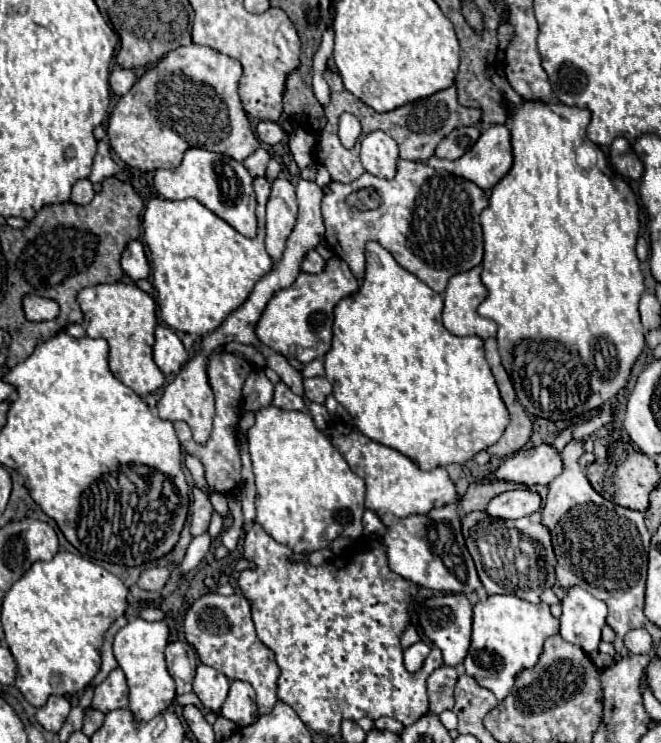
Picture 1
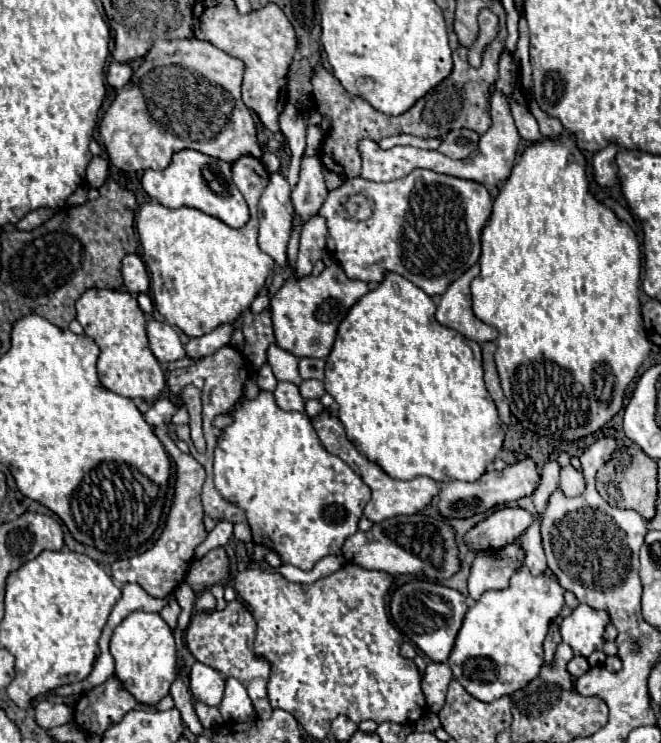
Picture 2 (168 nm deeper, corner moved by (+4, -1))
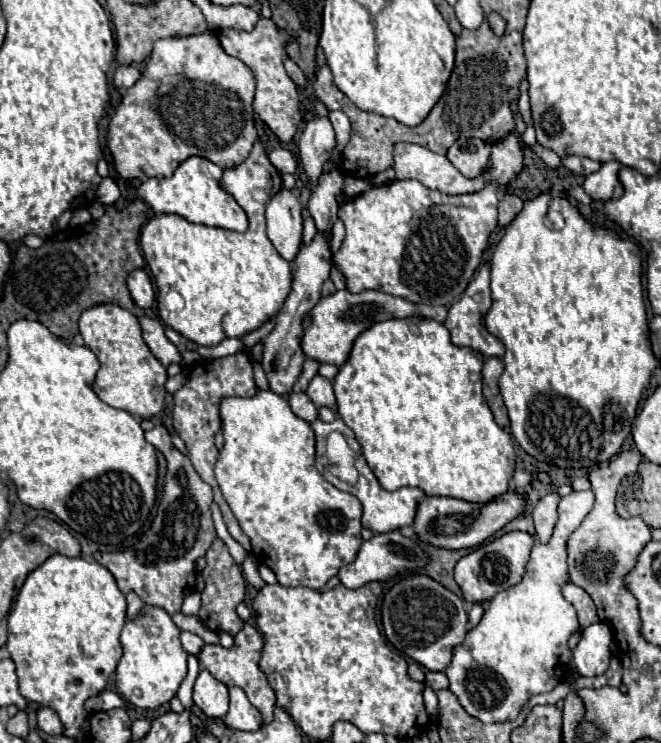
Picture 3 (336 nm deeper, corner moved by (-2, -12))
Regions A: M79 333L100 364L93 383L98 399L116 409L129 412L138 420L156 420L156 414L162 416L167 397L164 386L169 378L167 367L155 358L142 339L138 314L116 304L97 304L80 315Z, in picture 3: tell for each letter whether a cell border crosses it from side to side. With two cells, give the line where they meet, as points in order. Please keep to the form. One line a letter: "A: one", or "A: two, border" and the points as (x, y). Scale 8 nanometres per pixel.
A: one

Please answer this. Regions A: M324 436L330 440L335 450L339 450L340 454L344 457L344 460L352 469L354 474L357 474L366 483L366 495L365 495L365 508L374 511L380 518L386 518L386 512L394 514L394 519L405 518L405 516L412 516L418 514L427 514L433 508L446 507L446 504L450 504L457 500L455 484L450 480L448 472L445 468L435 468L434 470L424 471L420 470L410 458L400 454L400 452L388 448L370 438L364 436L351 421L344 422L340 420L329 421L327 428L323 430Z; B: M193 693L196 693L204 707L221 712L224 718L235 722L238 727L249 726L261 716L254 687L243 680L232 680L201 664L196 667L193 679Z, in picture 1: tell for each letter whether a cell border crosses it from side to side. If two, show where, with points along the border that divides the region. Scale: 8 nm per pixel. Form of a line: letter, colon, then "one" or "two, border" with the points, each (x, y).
A: one
B: two, border (230, 681), (227, 695), (219, 711)

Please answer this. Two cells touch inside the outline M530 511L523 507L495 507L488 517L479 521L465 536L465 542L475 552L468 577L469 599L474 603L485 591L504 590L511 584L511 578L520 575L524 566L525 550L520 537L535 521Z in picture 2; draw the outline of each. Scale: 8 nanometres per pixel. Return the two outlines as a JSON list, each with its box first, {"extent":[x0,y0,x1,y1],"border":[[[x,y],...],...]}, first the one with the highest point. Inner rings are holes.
[{"extent":[465,507,535,552],"border":[[[495,507],[486,519],[479,521],[466,533],[465,542],[473,552],[488,548],[500,549],[520,539],[535,518],[523,507]]]},{"extent":[467,539,525,601],"border":[[[520,539],[500,549],[476,551],[467,582],[470,601],[477,601],[485,591],[508,588],[511,578],[520,575],[524,558],[525,550]]]}]

